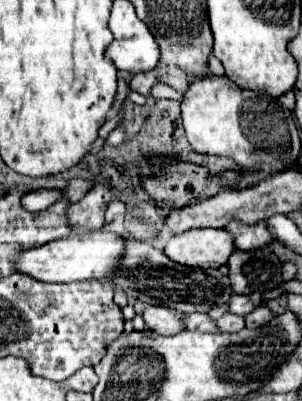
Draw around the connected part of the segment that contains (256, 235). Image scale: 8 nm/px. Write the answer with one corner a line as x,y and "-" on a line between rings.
232,218
224,226
224,230
228,230
232,234
238,250
254,250
254,248
262,248
272,242
272,236
266,230
266,222
258,222
258,224
248,226
246,222

